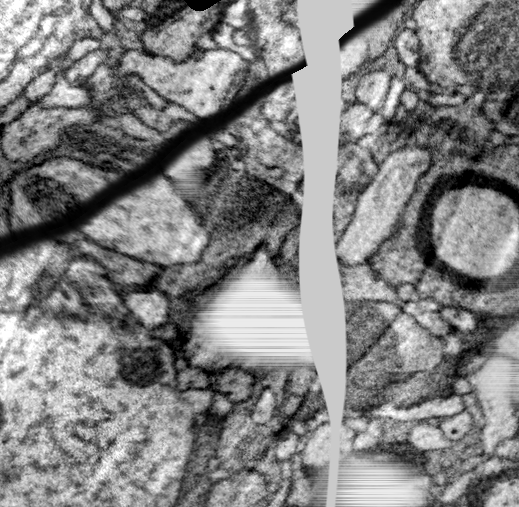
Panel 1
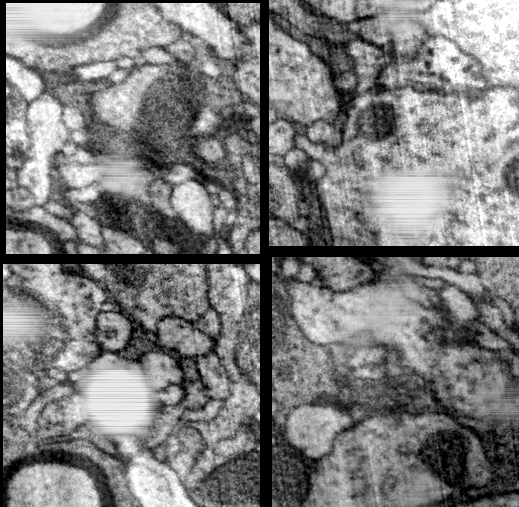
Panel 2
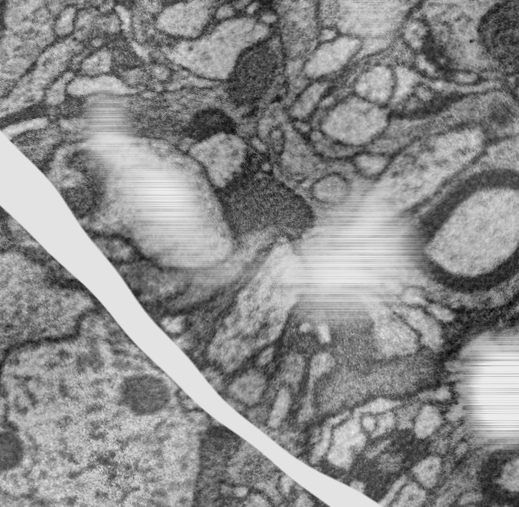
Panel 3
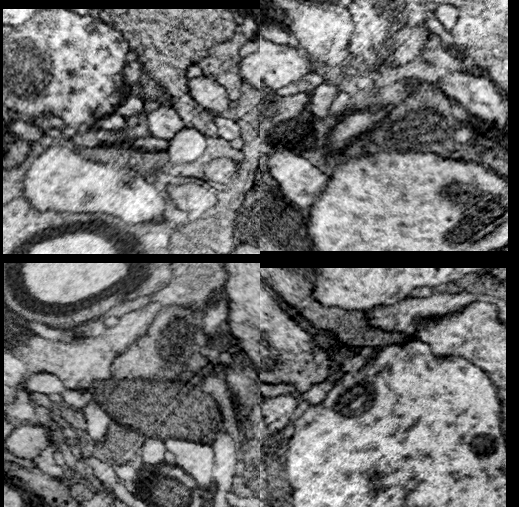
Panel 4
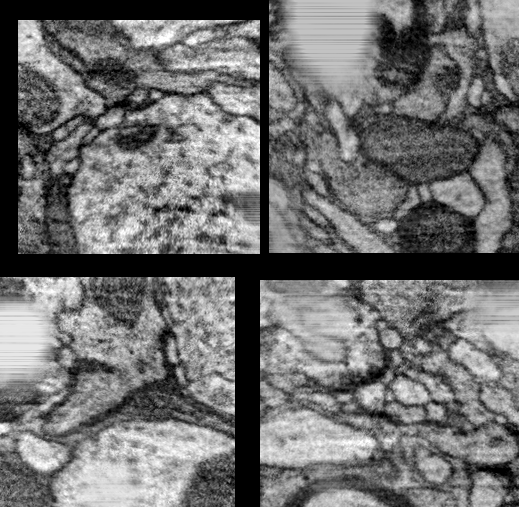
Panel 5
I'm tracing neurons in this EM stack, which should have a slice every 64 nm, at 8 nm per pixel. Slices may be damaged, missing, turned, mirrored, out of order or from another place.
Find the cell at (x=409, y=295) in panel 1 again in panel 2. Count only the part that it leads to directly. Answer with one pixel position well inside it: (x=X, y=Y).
(x=156, y=56)

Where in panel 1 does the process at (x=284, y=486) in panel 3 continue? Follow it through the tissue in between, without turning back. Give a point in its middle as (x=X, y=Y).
(x=286, y=447)

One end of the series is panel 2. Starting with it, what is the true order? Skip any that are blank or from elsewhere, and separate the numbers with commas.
2, 1, 3, 4, 5

